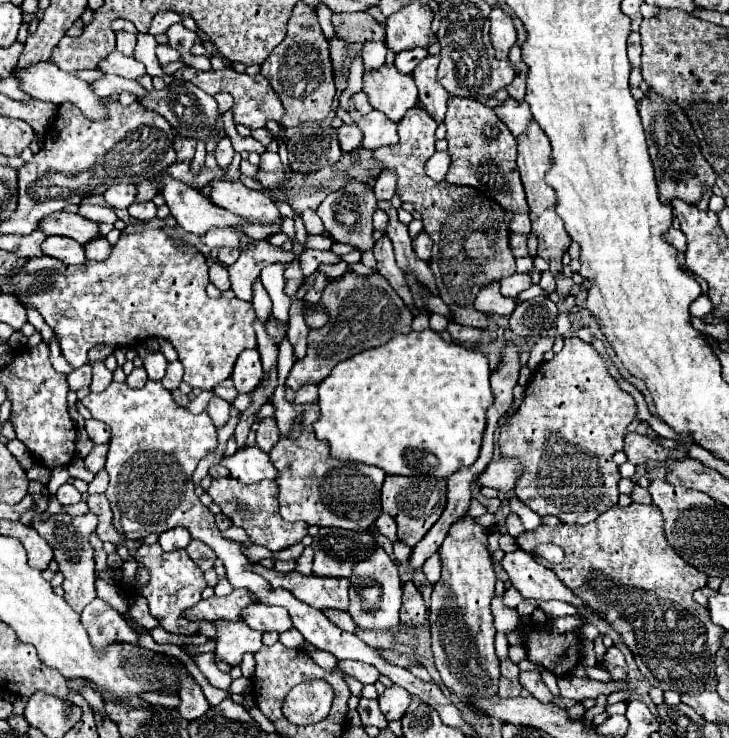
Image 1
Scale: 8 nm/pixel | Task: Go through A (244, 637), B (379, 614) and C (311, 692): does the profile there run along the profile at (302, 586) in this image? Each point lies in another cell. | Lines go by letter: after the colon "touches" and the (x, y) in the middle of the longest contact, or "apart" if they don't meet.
A: apart
B: touches (348, 595)
C: apart

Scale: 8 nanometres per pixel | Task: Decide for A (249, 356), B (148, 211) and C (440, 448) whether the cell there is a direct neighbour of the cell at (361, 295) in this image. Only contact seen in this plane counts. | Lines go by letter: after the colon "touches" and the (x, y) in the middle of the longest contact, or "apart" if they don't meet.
A: apart
B: apart
C: touches (362, 351)

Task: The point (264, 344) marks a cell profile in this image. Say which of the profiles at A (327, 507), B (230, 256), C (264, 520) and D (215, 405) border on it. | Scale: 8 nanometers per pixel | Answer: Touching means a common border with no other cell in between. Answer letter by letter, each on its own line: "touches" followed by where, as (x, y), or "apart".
A: touches (277, 357)
B: apart
C: apart
D: apart

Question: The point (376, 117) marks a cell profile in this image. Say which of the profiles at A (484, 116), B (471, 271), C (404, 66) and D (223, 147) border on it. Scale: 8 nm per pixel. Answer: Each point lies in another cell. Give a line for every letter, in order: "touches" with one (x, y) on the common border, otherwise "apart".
A: apart
B: touches (391, 145)
C: apart
D: apart

